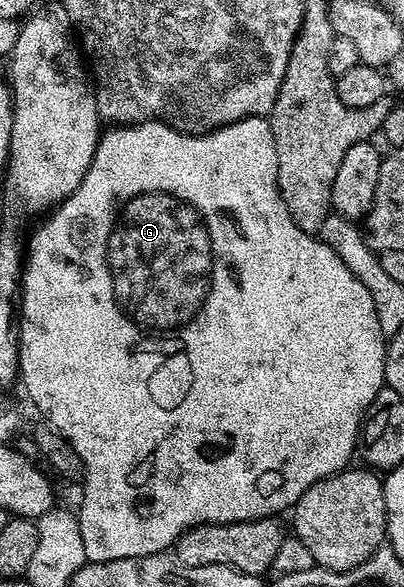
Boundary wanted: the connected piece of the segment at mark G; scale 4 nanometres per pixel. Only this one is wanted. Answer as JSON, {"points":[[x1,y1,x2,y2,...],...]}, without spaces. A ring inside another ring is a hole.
{"points":[[252,117,252,118,250,118,250,119,242,119,242,120,241,120,241,121,237,121,237,122,236,122,236,123,230,123,230,124,229,124,229,125,225,125,225,126,224,126,224,127,217,127,217,128,215,128,215,130,213,130,213,131,209,131,209,132,206,132,206,133,184,133,184,132,182,132,182,131,179,131,179,130,177,130,177,129,176,129,176,127,171,127,171,126,169,126,169,125,168,125,168,124,167,124,167,123,161,123,161,122,158,122,158,121,148,121,148,122,145,122,145,123,128,123,128,124,126,124,126,125,115,125,115,126,112,126,112,127,111,127,111,128,110,128,110,129,107,129,107,130,104,130,104,131,103,131,103,132,102,132,102,134,100,134,100,137,99,137,99,144,98,144,98,145,97,145,97,149,96,149,96,150,95,150,95,156,94,156,94,157,93,157,93,161,92,161,92,162,91,162,91,164,90,164,90,165,89,165,89,169,88,169,88,170,87,170,87,172,86,172,86,173,85,173,85,177,84,177,84,178,83,178,83,180,82,180,82,181,81,181,81,185,80,185,80,186,79,186,79,187,78,187,78,188,77,188,77,189,76,189,76,191,74,191,74,193,72,193,72,195,69,195,69,196,67,196,67,198,66,198,66,199,64,199,64,200,63,200,63,202,62,202,62,203,60,203,60,204,58,204,58,206,56,206,56,207,55,207,55,208,54,208,54,210,52,210,52,211,51,211,51,212,50,212,50,215,51,215,51,220,49,220,49,221,48,221,48,223,43,223,43,224,41,224,41,225,40,225,40,227,39,227,39,228,37,228,37,229,36,229,36,231,35,231,35,236,33,236,33,237,32,237,32,239,31,239,31,244,29,244,29,245,28,245,28,244,26,244,26,247,25,247,25,266,24,266,24,269,23,269,23,273,22,273,22,276,21,276,21,294,20,294,20,296,19,296,19,298,18,298,18,300,17,300,17,330,18,330,18,332,19,332,19,375,20,375,20,376,21,376,21,383,22,383,22,379,23,379,23,387,24,387,24,389,25,389,25,390,27,390,27,395,28,395,28,397,29,397,29,398,31,398,31,399,32,399,32,401,33,401,33,402,35,402,35,407,36,407,36,409,37,409,37,410,39,410,39,411,43,411,43,415,44,415,44,416,42,416,42,418,43,418,43,419,44,419,44,420,46,420,46,422,47,422,47,423,48,423,48,424,50,424,50,426,51,426,51,427,53,427,53,428,55,428,55,429,56,429,56,430,57,430,57,431,58,431,58,433,59,433,59,435,60,435,60,436,61,436,61,437,63,437,63,438,65,438,65,439,67,439,67,441,68,441,68,443,69,443,69,445,71,445,71,446,72,446,72,447,73,447,73,449,75,449,75,450,76,450,76,453,77,453,77,456,79,456,79,458,80,458,80,459,81,459,81,461,82,461,82,462,83,462,83,474,82,474,82,478,81,478,81,485,83,485,83,500,81,500,81,501,80,501,80,503,79,503,79,507,78,507,78,506,77,506,77,514,78,514,78,517,79,517,79,524,80,524,80,525,81,525,81,541,85,541,85,557,86,557,86,558,87,558,87,562,89,562,89,563,91,563,91,562,103,562,103,561,111,561,111,560,112,560,112,559,113,559,113,558,123,558,123,557,143,557,143,556,145,556,145,554,155,554,155,553,157,553,157,552,158,552,158,551,161,551,161,552,166,552,166,551,167,551,167,550,168,550,168,548,170,548,170,547,171,547,171,546,172,546,172,544,174,544,174,542,175,542,175,540,176,540,176,539,178,539,178,538,179,538,179,536,180,536,180,535,182,535,182,534,183,534,183,532,185,532,185,531,188,531,188,530,189,530,189,529,190,529,190,527,196,527,196,526,197,526,197,525,201,525,201,524,202,524,202,523,244,523,244,522,245,522,245,521,249,521,249,520,250,520,250,519,266,519,266,518,268,518,268,517,275,517,275,516,278,516,278,515,279,515,279,514,280,514,280,513,279,513,279,512,278,512,278,511,283,511,283,510,285,510,285,509,286,509,286,507,287,507,287,510,288,510,288,509,291,509,291,508,294,508,294,505,295,505,295,503,296,503,296,502,297,502,297,500,299,500,299,498,301,498,301,497,302,497,302,495,303,495,303,494,304,494,304,493,305,493,305,489,309,489,309,488,310,488,310,487,311,487,311,486,312,486,312,485,313,485,313,484,314,484,314,483,316,483,316,482,317,482,317,481,321,481,321,480,322,480,322,479,327,479,327,478,328,478,328,477,330,477,330,475,336,475,336,473,337,473,337,472,339,472,339,471,342,471,342,470,344,470,344,468,346,468,346,467,347,467,347,466,348,466,348,464,350,464,350,463,347,463,347,462,349,462,349,461,350,461,350,459,351,459,351,454,353,454,353,453,354,453,354,454,356,454,356,451,357,451,357,440,358,440,358,438,359,438,359,428,360,428,360,426,361,426,361,416,362,416,362,415,363,415,363,414,364,414,364,412,366,412,366,410,367,410,367,406,369,406,369,404,371,404,371,402,372,402,372,401,373,401,373,397,377,397,377,393,378,393,378,392,379,392,379,390,380,390,380,389,381,389,381,388,383,388,383,387,384,387,384,386,385,386,385,361,386,361,386,360,387,360,387,343,386,343,386,342,385,342,385,336,384,336,384,333,383,333,383,330,382,330,382,329,381,329,381,321,377,321,377,309,376,309,376,308,375,308,375,306,374,306,374,305,373,305,373,297,369,297,369,289,365,289,365,285,361,285,361,281,357,281,357,277,353,277,353,273,349,273,349,265,345,265,345,261,341,261,341,257,337,257,337,253,333,253,333,249,329,249,329,245,325,245,325,244,324,244,324,243,323,243,323,241,322,241,322,239,320,239,320,238,318,238,318,237,316,237,316,236,315,236,315,235,314,235,314,234,312,234,312,232,310,232,310,231,303,231,303,230,301,230,301,228,299,228,299,227,298,227,298,225,296,225,296,224,295,224,295,222,294,222,294,221,293,221,293,217,292,217,292,216,291,216,291,214,290,214,290,213,289,213,289,209,288,209,288,208,287,208,287,206,286,206,286,205,285,205,285,201,284,201,284,200,283,200,283,198,282,198,282,197,281,197,281,193,280,193,280,192,279,192,279,182,278,182,278,181,277,181,277,153,276,153,276,152,275,152,275,149,274,149,274,146,273,146,273,127,272,127,272,124,271,124,271,123,270,123,270,122,268,122,268,120,267,120,267,119,266,119,266,118,263,118,263,117]]}

